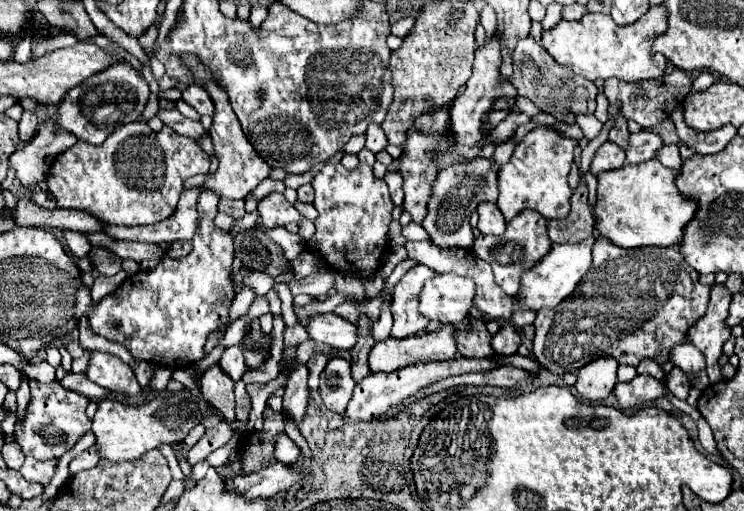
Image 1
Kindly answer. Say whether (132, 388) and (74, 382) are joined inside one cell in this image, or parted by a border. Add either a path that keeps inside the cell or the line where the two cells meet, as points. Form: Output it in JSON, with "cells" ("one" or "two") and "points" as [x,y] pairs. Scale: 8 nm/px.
{"cells":"two","points":[[85,373],[90,381],[97,383],[98,385],[100,385],[101,388],[107,389],[109,392],[111,392],[112,395]]}

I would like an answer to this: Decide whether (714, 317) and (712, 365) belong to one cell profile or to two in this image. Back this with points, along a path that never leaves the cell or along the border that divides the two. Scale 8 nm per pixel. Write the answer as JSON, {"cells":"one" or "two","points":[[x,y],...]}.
{"cells":"one","points":[[714,341]]}

